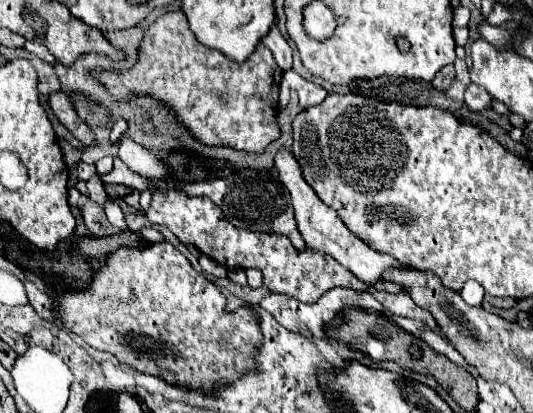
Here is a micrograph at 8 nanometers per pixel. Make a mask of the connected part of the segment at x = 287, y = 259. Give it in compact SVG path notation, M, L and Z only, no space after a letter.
M168 188L166 192L152 192L152 204L146 212L146 220L150 224L166 226L180 242L194 244L202 254L218 262L220 266L228 270L246 270L246 268L258 268L262 272L262 284L270 292L288 294L304 304L316 302L324 292L340 286L340 288L352 288L358 292L370 292L384 308L388 308L396 316L412 318L424 322L430 330L436 334L440 332L440 326L436 324L434 316L428 314L428 310L422 310L414 304L414 300L408 294L390 294L384 290L378 290L376 286L364 284L360 278L352 276L342 264L336 264L332 256L318 252L314 248L306 248L306 252L292 248L290 240L280 234L258 234L250 230L234 228L224 212L204 196L188 196L180 188Z

